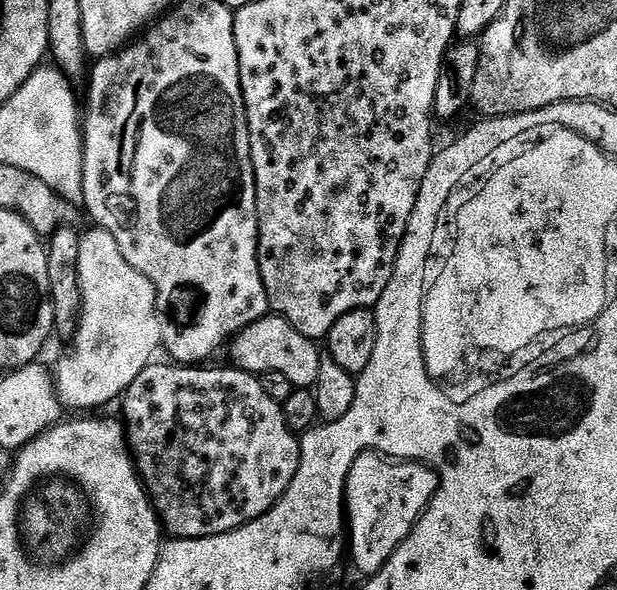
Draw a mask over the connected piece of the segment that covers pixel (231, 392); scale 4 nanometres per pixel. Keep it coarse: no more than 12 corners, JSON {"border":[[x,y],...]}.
{"border":[[149,365],[122,404],[173,539],[258,520],[301,439],[259,377]]}

